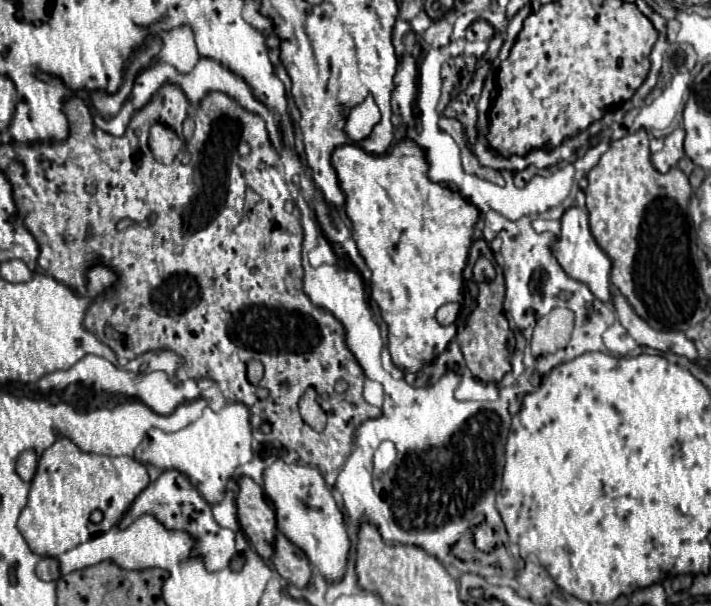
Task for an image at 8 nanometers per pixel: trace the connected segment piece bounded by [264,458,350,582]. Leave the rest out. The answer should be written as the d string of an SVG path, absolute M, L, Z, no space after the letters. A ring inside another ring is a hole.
M278 458L264 472L264 494L276 510L278 530L308 556L310 564L316 566L328 582L340 582L348 566L350 538L342 506L336 504L332 488L326 484L320 470L304 464L284 464ZM302 502L306 502L306 506L318 506L320 510L306 508Z

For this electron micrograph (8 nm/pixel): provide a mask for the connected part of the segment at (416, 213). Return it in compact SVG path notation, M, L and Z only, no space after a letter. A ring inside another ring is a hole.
M410 140L392 146L384 156L374 156L364 152L360 146L346 144L334 150L332 166L346 196L344 210L352 220L354 240L372 270L370 296L380 306L382 318L388 324L388 348L392 362L402 372L416 374L416 370L422 370L436 354L446 352L448 344L456 336L456 326L440 326L436 322L436 310L448 302L464 302L464 268L480 212L460 194L428 180L428 162L424 152Z

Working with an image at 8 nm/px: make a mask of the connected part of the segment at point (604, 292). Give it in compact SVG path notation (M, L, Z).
M572 206L570 210L564 212L562 216L562 232L560 232L560 240L554 244L554 256L558 258L560 266L564 268L564 272L586 284L592 294L602 300L612 304L612 284L610 284L610 270L612 270L612 260L608 258L608 254L596 244L592 232L590 232L590 224L588 224L588 214L584 214L578 206Z

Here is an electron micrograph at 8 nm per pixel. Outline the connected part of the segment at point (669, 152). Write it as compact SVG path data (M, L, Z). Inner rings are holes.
M676 128L664 138L664 148L652 154L652 164L658 172L666 174L678 164L680 158L684 158L684 128Z

